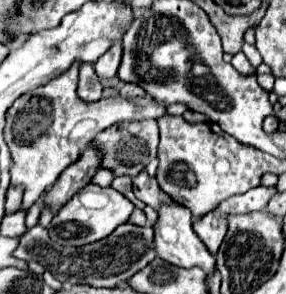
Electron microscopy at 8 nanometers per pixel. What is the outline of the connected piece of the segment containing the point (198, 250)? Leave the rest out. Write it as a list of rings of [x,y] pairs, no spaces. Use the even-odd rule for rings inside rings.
[[[163,204],[157,210],[159,218],[153,224],[155,230],[155,252],[161,260],[181,266],[181,268],[193,268],[199,266],[203,268],[207,274],[211,274],[215,270],[215,258],[209,254],[209,250],[205,248],[205,244],[195,236],[193,226],[191,226],[191,212],[185,210],[183,206],[177,204]]]

